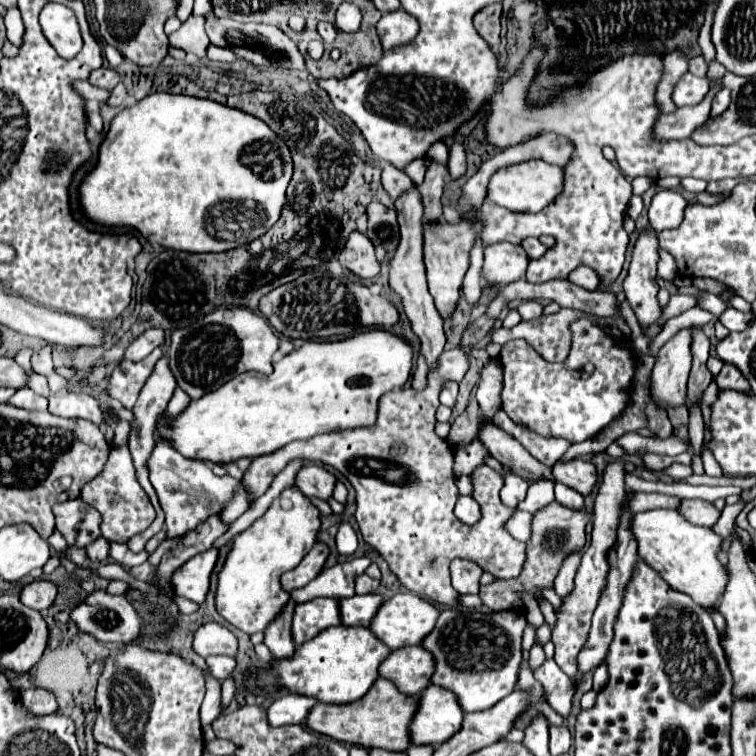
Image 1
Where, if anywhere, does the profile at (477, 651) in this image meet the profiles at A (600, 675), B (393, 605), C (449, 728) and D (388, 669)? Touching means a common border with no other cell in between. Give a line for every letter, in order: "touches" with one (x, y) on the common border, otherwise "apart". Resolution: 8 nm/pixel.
A: apart
B: touches (432, 629)
C: touches (452, 692)
D: touches (432, 658)

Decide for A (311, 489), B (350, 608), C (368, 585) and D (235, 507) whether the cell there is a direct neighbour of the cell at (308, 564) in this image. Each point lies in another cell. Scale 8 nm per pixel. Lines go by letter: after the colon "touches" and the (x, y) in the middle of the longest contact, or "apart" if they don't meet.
A: apart
B: apart
C: apart
D: apart

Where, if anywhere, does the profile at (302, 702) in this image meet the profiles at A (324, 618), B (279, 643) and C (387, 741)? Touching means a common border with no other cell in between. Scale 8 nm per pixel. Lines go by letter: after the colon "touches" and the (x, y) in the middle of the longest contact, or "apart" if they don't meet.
A: apart
B: apart
C: touches (308, 711)

